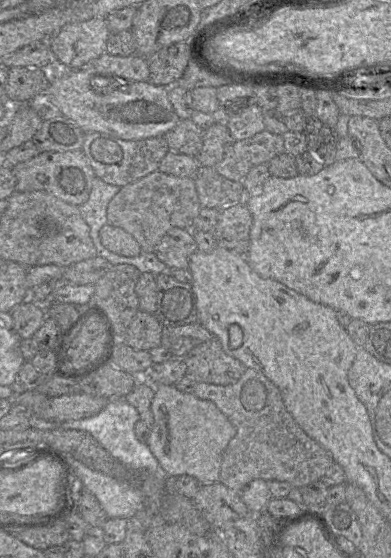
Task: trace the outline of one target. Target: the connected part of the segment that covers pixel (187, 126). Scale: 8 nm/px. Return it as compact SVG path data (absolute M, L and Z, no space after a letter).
M191 119L179 120L177 125L164 135L170 151L190 156L197 156L203 139L204 129Z

